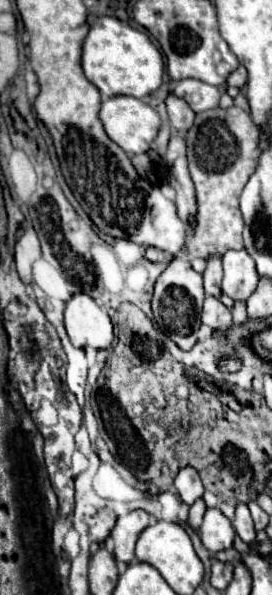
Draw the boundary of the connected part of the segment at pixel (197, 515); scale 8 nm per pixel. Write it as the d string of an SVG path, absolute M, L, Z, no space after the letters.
M199 499L199 501L195 501L193 505L191 505L191 509L189 509L189 519L187 519L187 523L191 525L191 529L193 531L197 531L199 527L201 527L201 521L203 521L203 513L205 513L205 503L203 503L203 499Z

